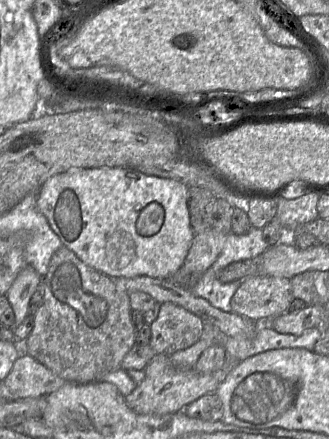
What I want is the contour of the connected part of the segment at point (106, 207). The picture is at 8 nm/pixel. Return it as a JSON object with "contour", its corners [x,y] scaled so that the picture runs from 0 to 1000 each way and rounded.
{"contour":[[[216,383],[191,394],[152,403],[116,433],[109,462],[116,478],[140,494],[155,522],[182,542],[191,560],[201,560],[225,574],[261,604],[337,633],[404,633],[422,629],[517,633],[556,604],[590,542],[590,528],[578,515],[571,433],[574,428],[544,412],[444,399],[398,383]]]}

